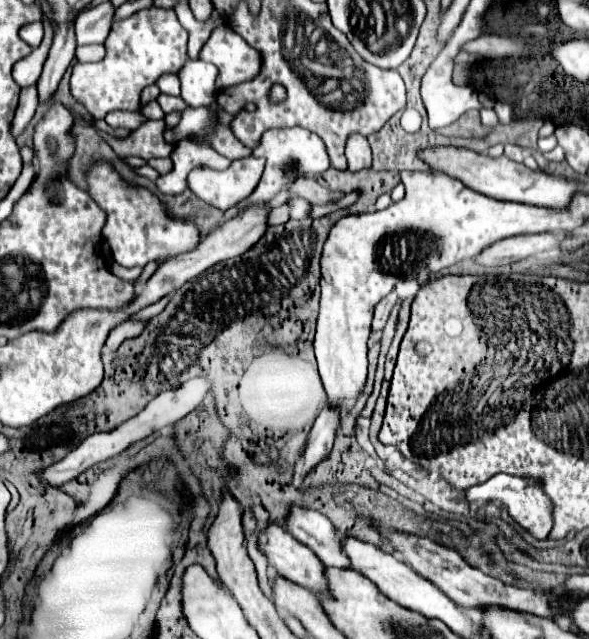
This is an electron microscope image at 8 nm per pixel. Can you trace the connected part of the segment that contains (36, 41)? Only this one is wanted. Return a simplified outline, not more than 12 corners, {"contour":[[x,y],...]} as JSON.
{"contour":[[28,23],[19,35],[30,47],[44,37],[42,23]]}

